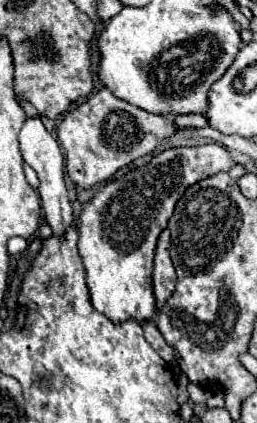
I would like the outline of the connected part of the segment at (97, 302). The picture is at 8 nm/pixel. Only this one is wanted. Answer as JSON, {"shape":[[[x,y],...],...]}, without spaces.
{"shape":[[[220,144],[194,148],[168,148],[148,164],[104,184],[78,216],[78,250],[86,266],[86,282],[92,306],[112,322],[134,318],[138,322],[156,316],[152,292],[152,264],[160,232],[166,228],[184,190],[208,176],[234,166],[230,152]]]}

